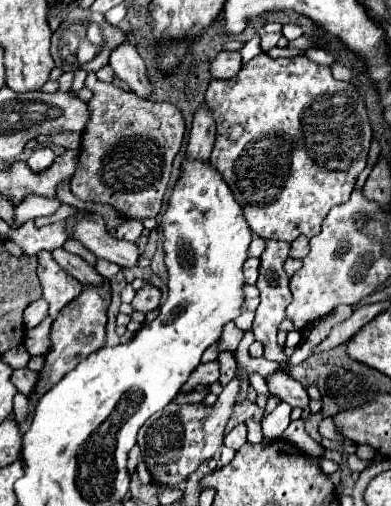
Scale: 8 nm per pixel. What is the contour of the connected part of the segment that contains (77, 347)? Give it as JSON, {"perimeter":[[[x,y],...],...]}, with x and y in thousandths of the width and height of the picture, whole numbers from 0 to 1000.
{"perimeter":[[[266,549],[261,561],[230,561],[215,565],[205,585],[189,589],[184,597],[174,597],[148,628],[133,636],[128,648],[128,692],[113,700],[113,727],[107,735],[97,735],[97,755],[87,763],[82,783],[72,783],[72,806],[77,806],[77,826],[87,822],[87,806],[102,791],[102,783],[128,771],[143,755],[153,755],[184,727],[194,727],[215,708],[225,708],[235,696],[256,692],[271,680],[271,621],[276,621],[276,605],[281,605],[281,553]]]}

